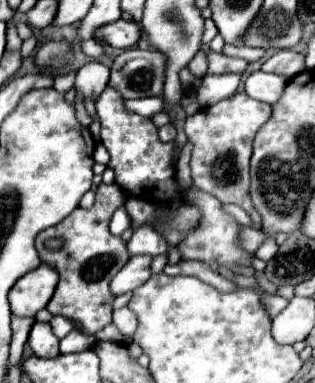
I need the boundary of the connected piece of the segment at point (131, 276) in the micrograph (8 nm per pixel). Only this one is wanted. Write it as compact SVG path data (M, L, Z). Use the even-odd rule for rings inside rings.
M132 256L128 260L128 264L114 276L114 280L110 284L112 286L112 292L116 296L126 294L126 292L134 292L138 286L142 286L152 276L150 264L152 264L152 258Z

